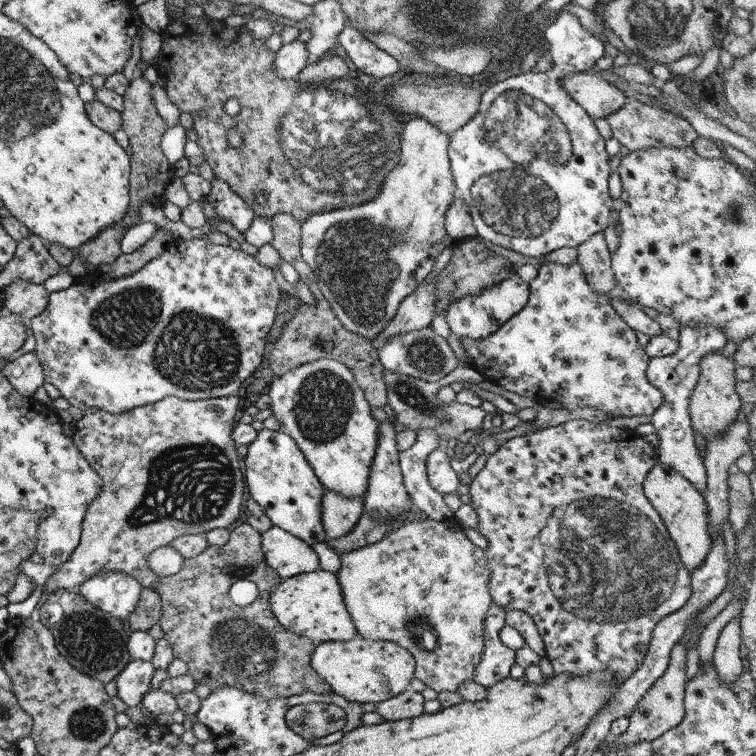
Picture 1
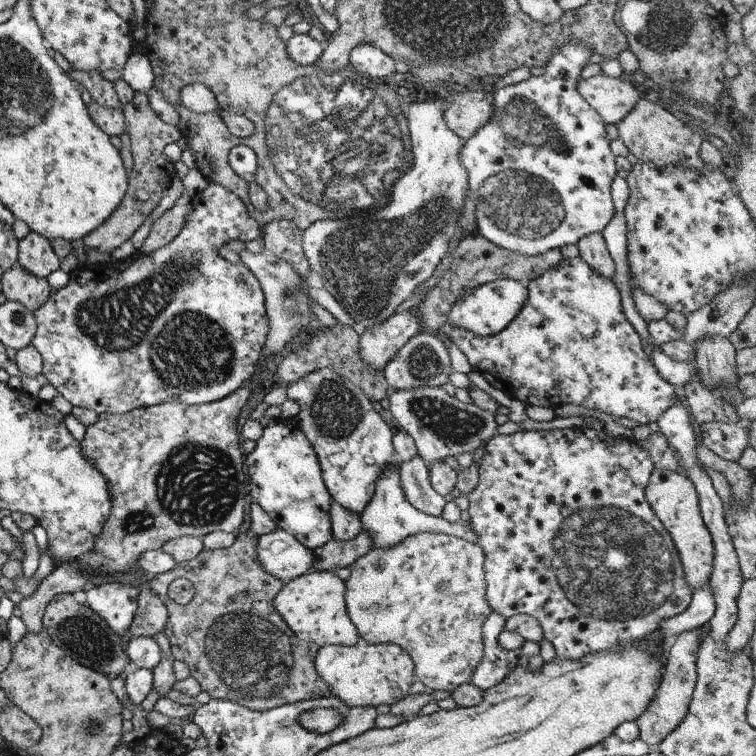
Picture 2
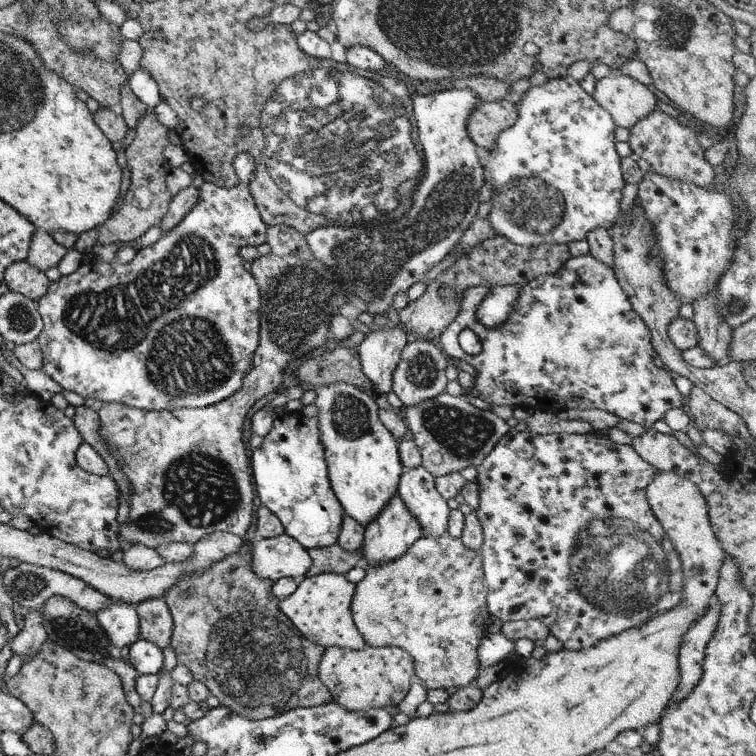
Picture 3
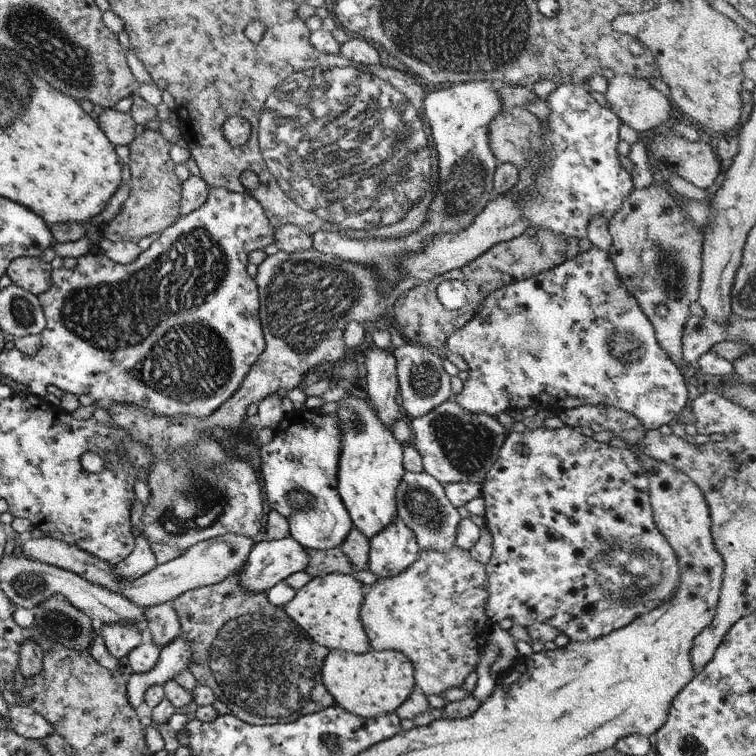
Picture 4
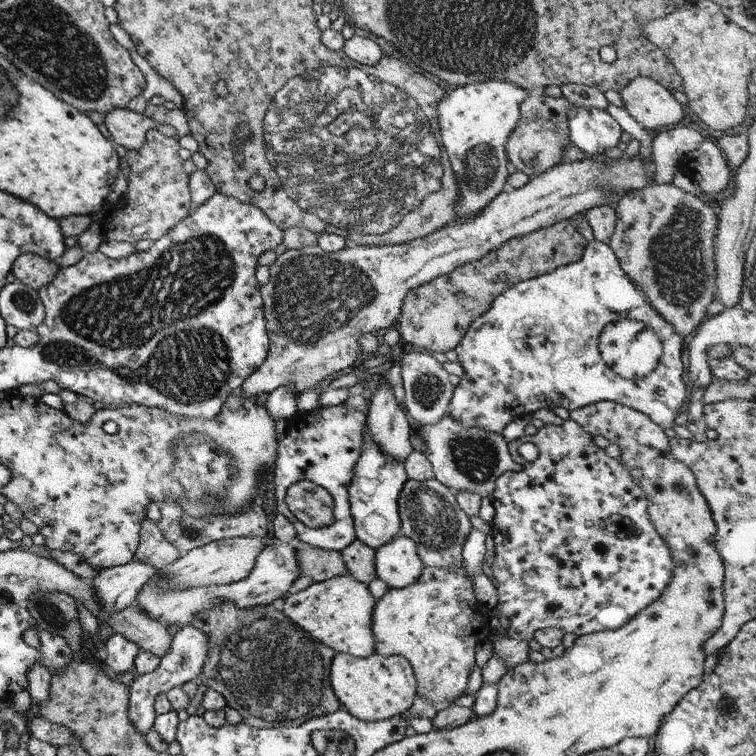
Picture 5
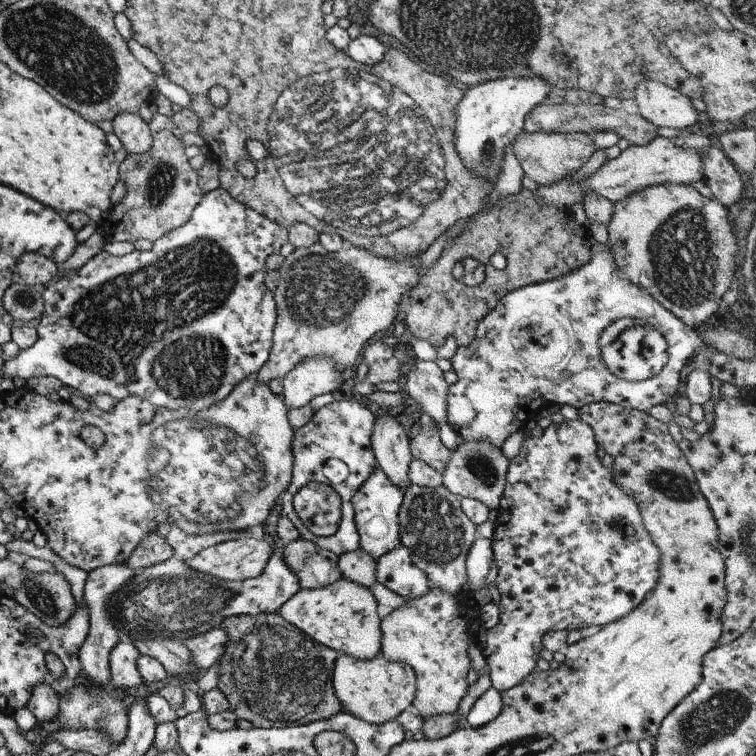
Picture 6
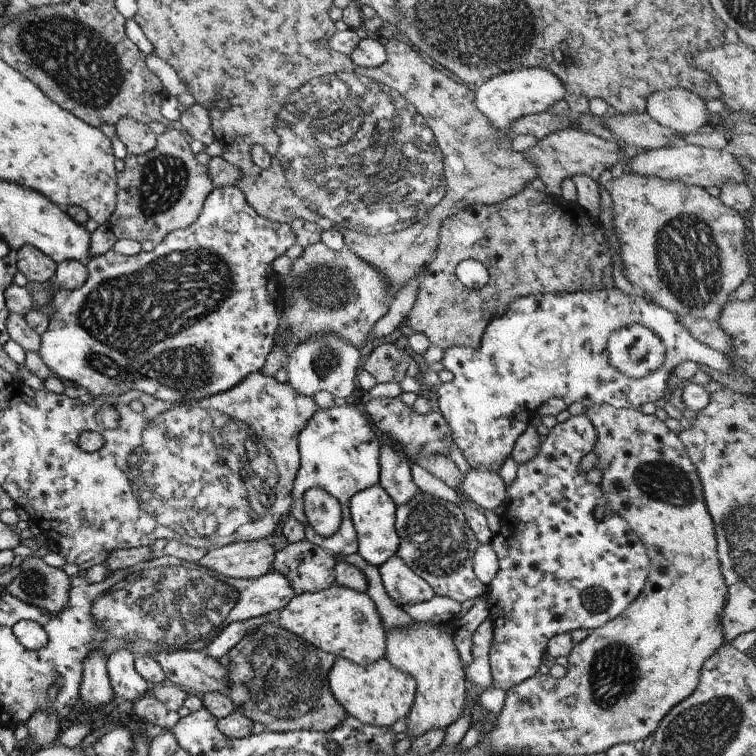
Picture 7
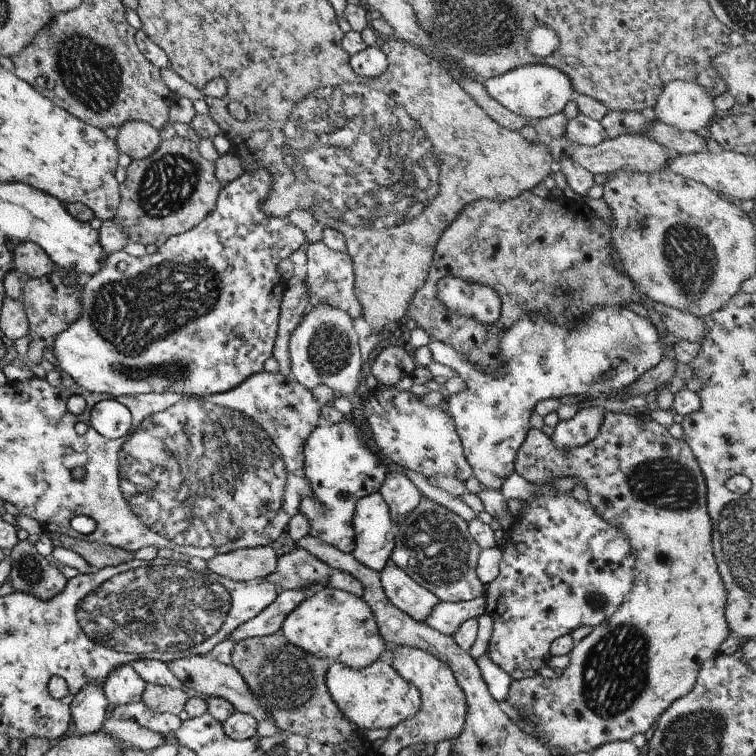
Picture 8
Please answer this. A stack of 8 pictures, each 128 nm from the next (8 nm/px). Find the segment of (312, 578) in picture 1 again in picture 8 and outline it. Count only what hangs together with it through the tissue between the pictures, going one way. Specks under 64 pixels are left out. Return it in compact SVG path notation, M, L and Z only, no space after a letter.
M324 585L321 590L309 595L295 610L289 612L283 619L279 632L289 644L293 644L295 648L299 648L307 654L312 654L317 658L325 658L325 660L333 660L333 663L341 663L343 666L355 670L361 670L373 661L377 661L387 645L379 636L375 618L373 618L369 606L363 602L362 597L353 596L351 593L331 588L329 585Z

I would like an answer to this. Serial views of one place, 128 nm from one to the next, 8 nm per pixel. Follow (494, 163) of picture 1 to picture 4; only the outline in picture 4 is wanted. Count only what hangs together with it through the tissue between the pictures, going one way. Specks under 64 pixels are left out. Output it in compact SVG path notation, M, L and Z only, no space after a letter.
M564 83L557 85L544 100L549 109L547 120L541 122L540 131L534 138L531 157L523 166L525 170L533 170L531 180L525 188L516 193L518 212L527 227L539 227L556 236L573 238L579 241L586 237L587 226L592 217L601 216L609 221L621 207L625 198L633 190L633 181L620 164L617 156L618 128L620 122L609 109L599 106L585 92L581 84Z

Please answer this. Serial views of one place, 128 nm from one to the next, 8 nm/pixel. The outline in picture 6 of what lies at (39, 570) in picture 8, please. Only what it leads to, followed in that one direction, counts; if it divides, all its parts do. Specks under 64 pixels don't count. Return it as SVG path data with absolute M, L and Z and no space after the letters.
M59 572L31 573L9 595L47 626L61 626L75 610L69 584Z

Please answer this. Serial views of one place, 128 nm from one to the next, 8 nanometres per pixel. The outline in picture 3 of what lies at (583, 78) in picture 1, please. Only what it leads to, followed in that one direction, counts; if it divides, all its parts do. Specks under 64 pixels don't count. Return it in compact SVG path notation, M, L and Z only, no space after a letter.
M613 73L595 82L590 95L609 115L615 127L629 129L638 119L661 107L646 86L633 79Z

